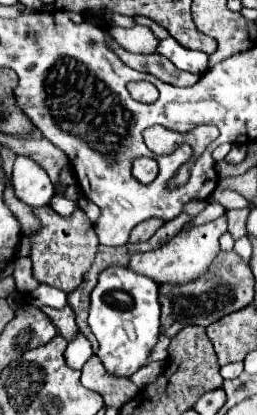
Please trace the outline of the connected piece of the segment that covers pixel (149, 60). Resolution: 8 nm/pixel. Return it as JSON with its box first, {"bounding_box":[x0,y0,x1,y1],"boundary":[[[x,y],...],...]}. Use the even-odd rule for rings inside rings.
{"bounding_box":[109,41,199,87],"boundary":[[[111,41],[109,45],[119,55],[119,59],[125,65],[131,65],[135,71],[143,71],[143,73],[149,73],[153,77],[157,75],[165,83],[171,83],[171,85],[177,85],[177,87],[189,87],[189,85],[195,85],[199,81],[199,75],[179,71],[167,57],[161,57],[161,55],[155,55],[155,53],[151,53],[151,55],[135,55],[135,53],[125,51],[115,41]]]}

